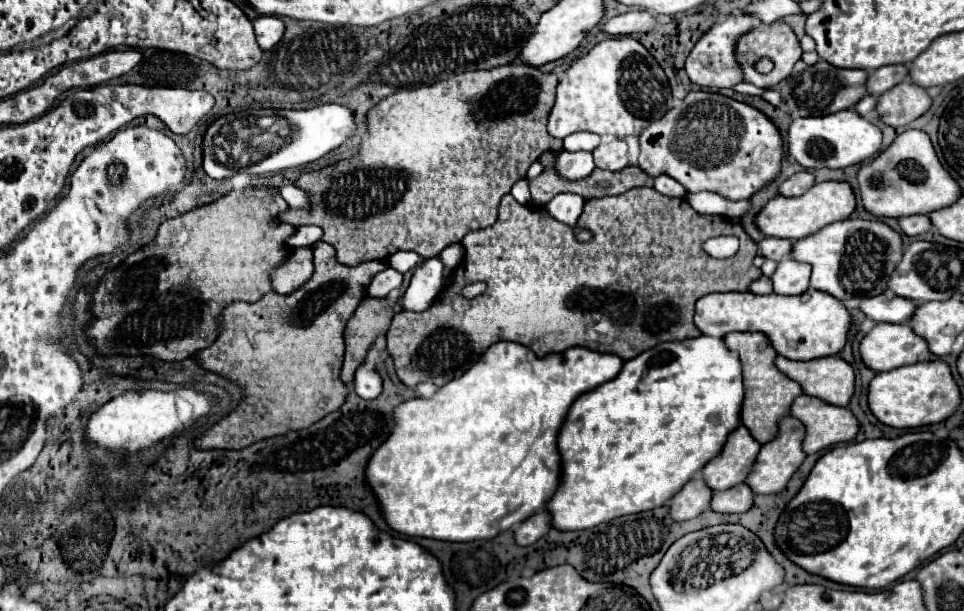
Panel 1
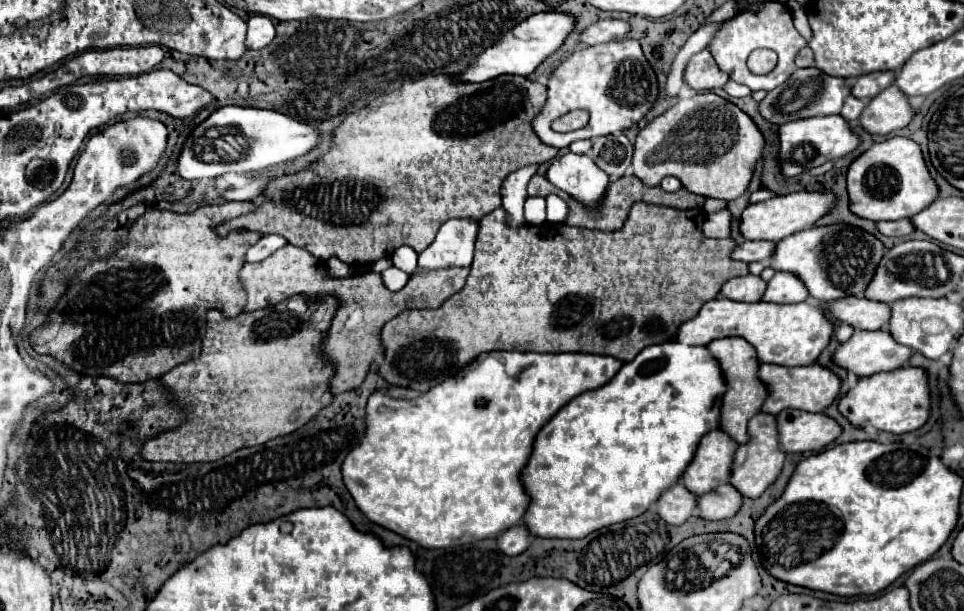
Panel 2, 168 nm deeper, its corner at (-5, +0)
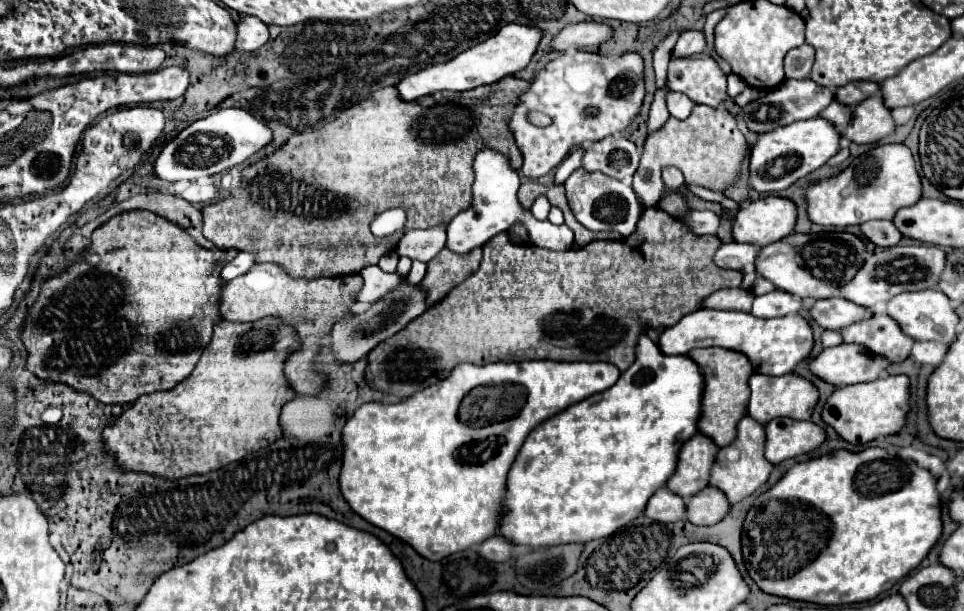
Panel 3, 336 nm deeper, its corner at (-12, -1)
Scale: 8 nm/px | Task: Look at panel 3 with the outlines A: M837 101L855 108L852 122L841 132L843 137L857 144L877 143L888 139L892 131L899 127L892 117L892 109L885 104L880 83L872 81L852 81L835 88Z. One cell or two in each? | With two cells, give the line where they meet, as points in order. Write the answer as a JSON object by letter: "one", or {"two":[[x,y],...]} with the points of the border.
{"A":{"two":[[880,94],[872,94],[853,106]]}}

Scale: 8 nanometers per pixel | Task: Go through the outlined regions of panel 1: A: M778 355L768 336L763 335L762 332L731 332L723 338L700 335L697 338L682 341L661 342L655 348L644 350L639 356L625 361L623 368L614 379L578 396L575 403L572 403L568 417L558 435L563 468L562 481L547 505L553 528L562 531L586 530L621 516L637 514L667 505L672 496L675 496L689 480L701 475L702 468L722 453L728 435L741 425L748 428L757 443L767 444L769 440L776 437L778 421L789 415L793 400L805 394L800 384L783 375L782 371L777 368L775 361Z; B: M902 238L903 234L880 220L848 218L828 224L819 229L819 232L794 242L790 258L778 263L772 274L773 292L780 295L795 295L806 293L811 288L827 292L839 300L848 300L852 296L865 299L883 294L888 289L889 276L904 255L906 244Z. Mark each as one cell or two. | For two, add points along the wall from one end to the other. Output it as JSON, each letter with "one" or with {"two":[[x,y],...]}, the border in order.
{"A":{"two":[[723,338],[724,344],[736,352],[740,361],[744,387],[740,404],[741,424]]},"B":{"two":[[790,258],[805,262],[811,268],[810,287]]}}

